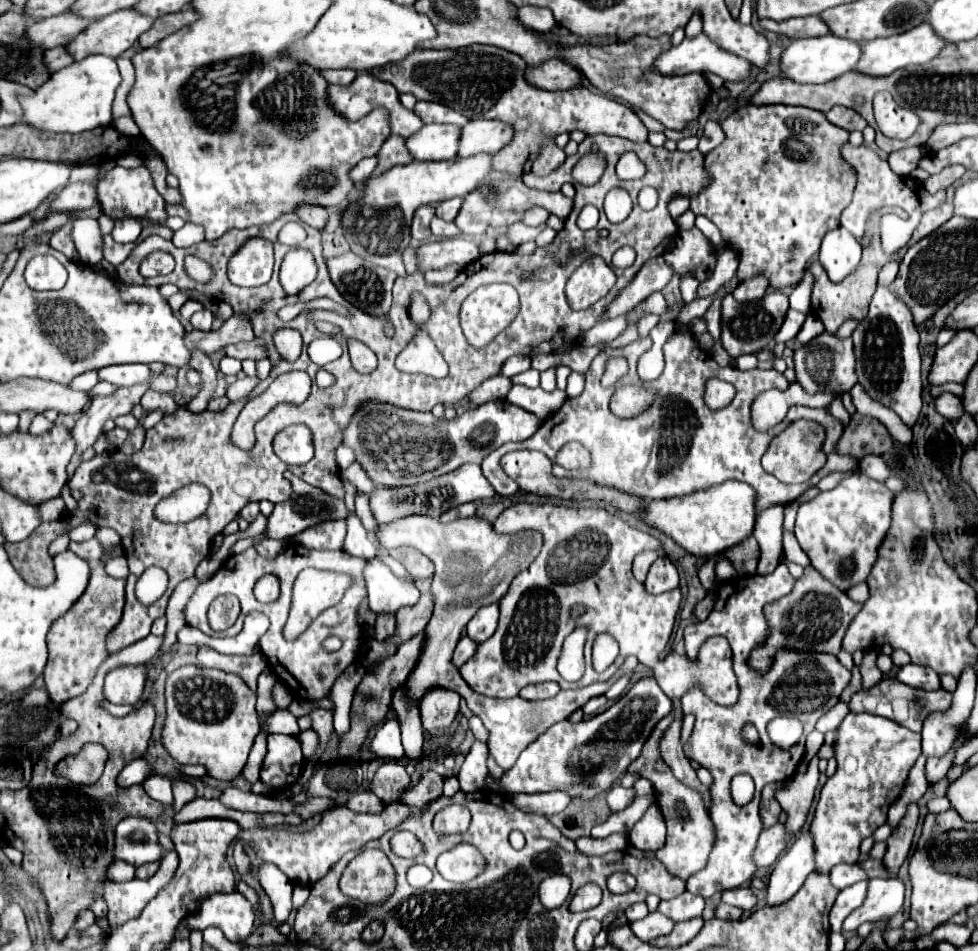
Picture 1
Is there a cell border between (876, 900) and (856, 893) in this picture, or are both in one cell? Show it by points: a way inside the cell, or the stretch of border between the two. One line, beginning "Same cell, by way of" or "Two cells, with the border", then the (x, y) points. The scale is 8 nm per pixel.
Two cells, with the border (842, 932), (844, 920), (864, 903), (868, 893), (869, 880)

